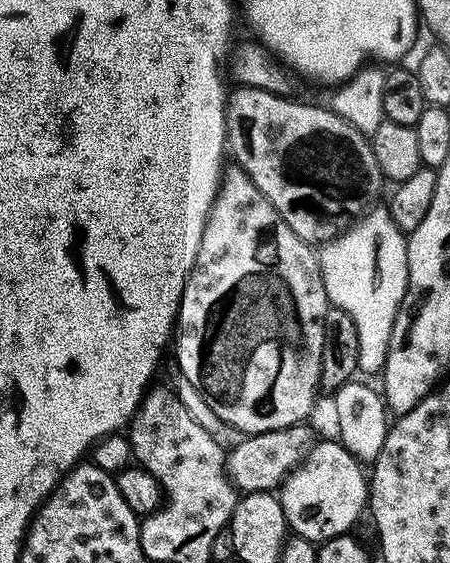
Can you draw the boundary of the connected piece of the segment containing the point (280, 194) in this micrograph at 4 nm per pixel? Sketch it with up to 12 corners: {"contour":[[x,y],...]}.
{"contour":[[235,86],[226,142],[303,243],[379,202],[367,135]]}

